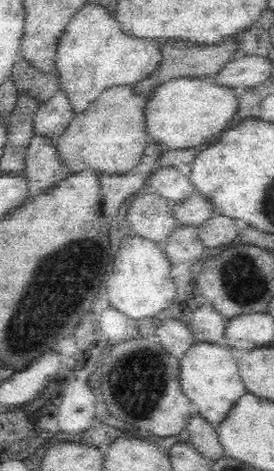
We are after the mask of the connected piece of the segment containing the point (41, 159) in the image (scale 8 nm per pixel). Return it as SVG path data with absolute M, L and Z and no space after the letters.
M41 137L31 138L24 161L21 175L25 180L25 195L21 199L21 205L36 200L36 197L47 193L48 189L68 176L65 168L58 165L51 140Z

